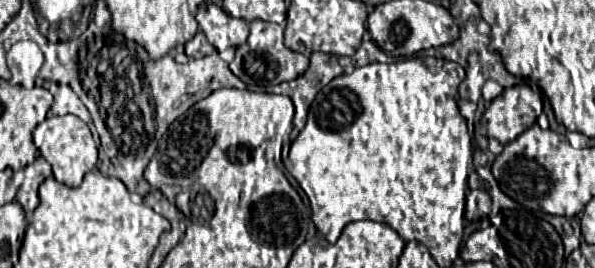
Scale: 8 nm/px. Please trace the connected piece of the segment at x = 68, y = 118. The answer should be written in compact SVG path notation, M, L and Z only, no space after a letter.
M72 114L48 116L33 131L33 142L40 154L50 162L54 178L66 186L78 186L84 174L90 172L98 160L98 150L90 128L78 116Z

